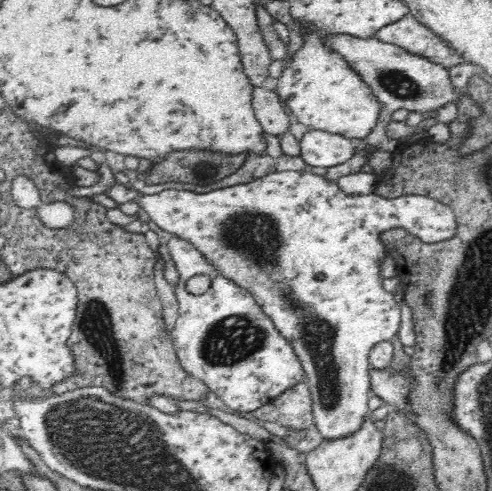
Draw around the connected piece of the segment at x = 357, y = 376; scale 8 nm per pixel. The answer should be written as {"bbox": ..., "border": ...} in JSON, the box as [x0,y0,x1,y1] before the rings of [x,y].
{"bbox":[107,171,456,438],"border":[[[282,171],[281,173],[273,173],[265,177],[256,179],[251,183],[235,184],[231,187],[216,189],[213,191],[203,192],[198,191],[179,191],[177,188],[167,188],[165,191],[155,195],[145,195],[136,190],[126,189],[123,185],[115,184],[108,190],[107,195],[113,197],[117,203],[123,203],[131,198],[137,198],[141,202],[141,207],[145,209],[150,218],[161,229],[170,232],[173,235],[181,236],[195,244],[204,255],[207,255],[224,271],[225,275],[229,275],[239,284],[242,284],[248,291],[253,293],[253,296],[258,301],[263,310],[267,311],[281,332],[292,342],[295,343],[295,350],[298,351],[299,358],[303,360],[305,366],[306,379],[309,384],[309,389],[312,393],[312,401],[314,402],[314,418],[315,425],[319,428],[324,438],[334,438],[347,435],[349,432],[355,431],[361,423],[363,415],[369,411],[369,399],[372,395],[371,387],[371,371],[370,355],[375,347],[381,346],[383,343],[391,343],[401,329],[401,310],[400,303],[397,303],[397,297],[385,289],[385,277],[383,273],[383,261],[386,256],[389,256],[389,248],[383,242],[382,235],[389,232],[406,232],[413,233],[419,236],[425,242],[438,242],[444,239],[449,239],[456,228],[456,217],[454,211],[433,199],[419,195],[407,195],[397,199],[389,199],[382,197],[377,193],[358,194],[348,192],[339,186],[339,182],[334,179],[329,179],[324,175],[317,175],[310,171]]]}

